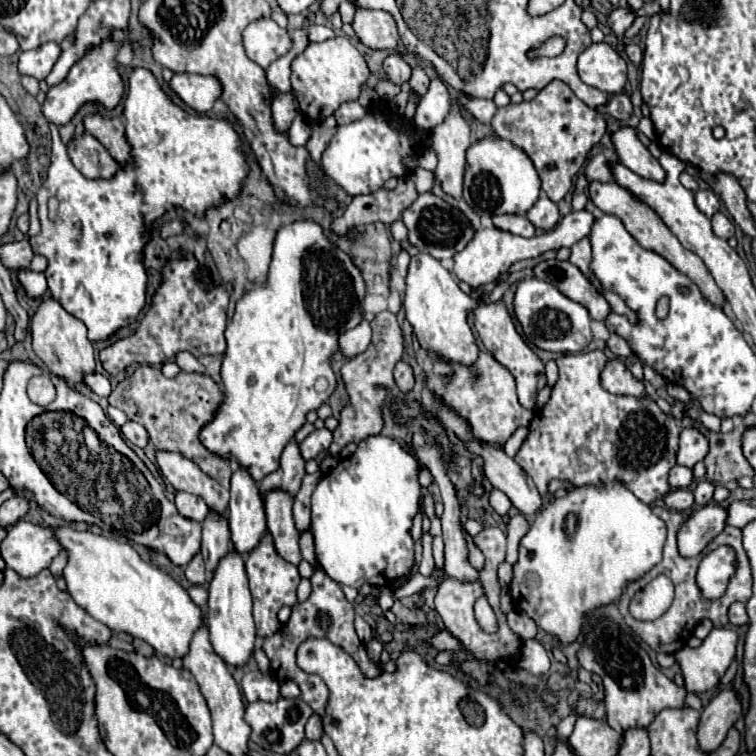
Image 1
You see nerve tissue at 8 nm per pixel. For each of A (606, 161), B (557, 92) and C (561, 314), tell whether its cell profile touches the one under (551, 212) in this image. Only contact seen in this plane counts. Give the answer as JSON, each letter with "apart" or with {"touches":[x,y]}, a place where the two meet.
{"A":"apart","B":{"touches":[548,197]},"C":"apart"}

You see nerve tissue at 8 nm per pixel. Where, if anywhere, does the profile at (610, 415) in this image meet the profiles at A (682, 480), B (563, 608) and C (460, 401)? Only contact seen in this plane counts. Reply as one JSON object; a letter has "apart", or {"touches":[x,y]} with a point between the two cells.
{"A":{"touches":[668,476]},"B":{"touches":[622,484]},"C":{"touches":[531,419]}}

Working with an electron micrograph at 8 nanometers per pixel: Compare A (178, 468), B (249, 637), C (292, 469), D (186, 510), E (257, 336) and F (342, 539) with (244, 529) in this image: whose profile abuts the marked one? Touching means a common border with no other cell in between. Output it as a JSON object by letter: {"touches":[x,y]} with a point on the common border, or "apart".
{"A":{"touches":[228,501]},"B":{"touches":[237,550]},"C":{"touches":[259,488]},"D":"apart","E":{"touches":[248,472]},"F":"apart"}

